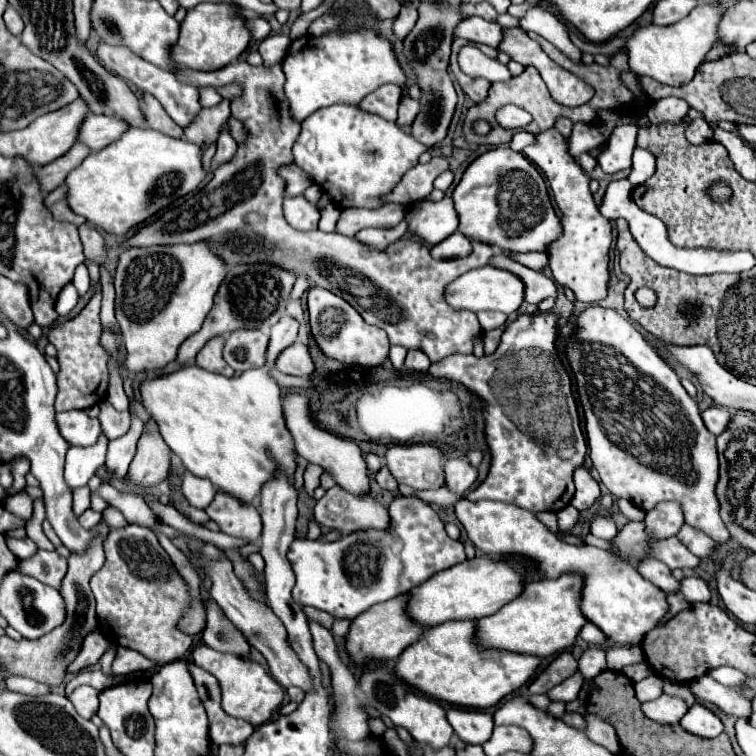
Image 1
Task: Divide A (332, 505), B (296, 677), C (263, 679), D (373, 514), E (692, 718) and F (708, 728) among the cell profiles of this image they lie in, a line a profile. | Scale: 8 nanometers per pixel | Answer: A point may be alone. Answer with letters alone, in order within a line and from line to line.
A D
B
C
E F

